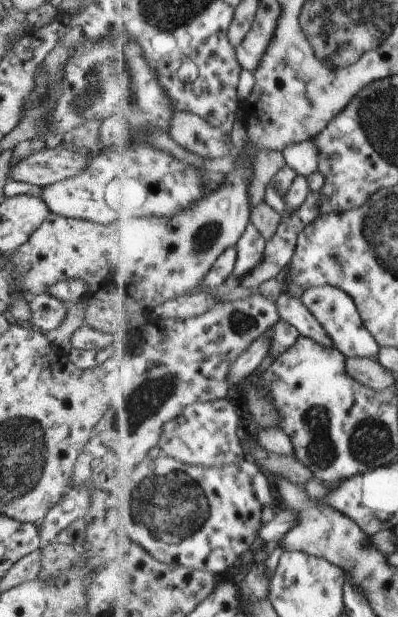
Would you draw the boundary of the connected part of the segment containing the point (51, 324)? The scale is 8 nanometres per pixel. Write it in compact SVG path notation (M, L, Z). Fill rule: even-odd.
M48 292L33 294L28 305L30 309L28 325L44 334L60 326L67 311L66 304Z

